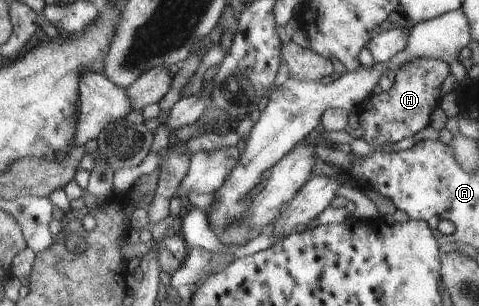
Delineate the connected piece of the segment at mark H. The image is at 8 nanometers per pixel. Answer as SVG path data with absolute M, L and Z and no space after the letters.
M418 57L404 63L397 69L394 82L388 91L372 93L359 105L356 114L358 125L362 127L361 138L368 145L382 146L410 137L428 125L430 114L433 113L432 109L439 105L438 89L446 75L448 75L448 67L442 59Z

